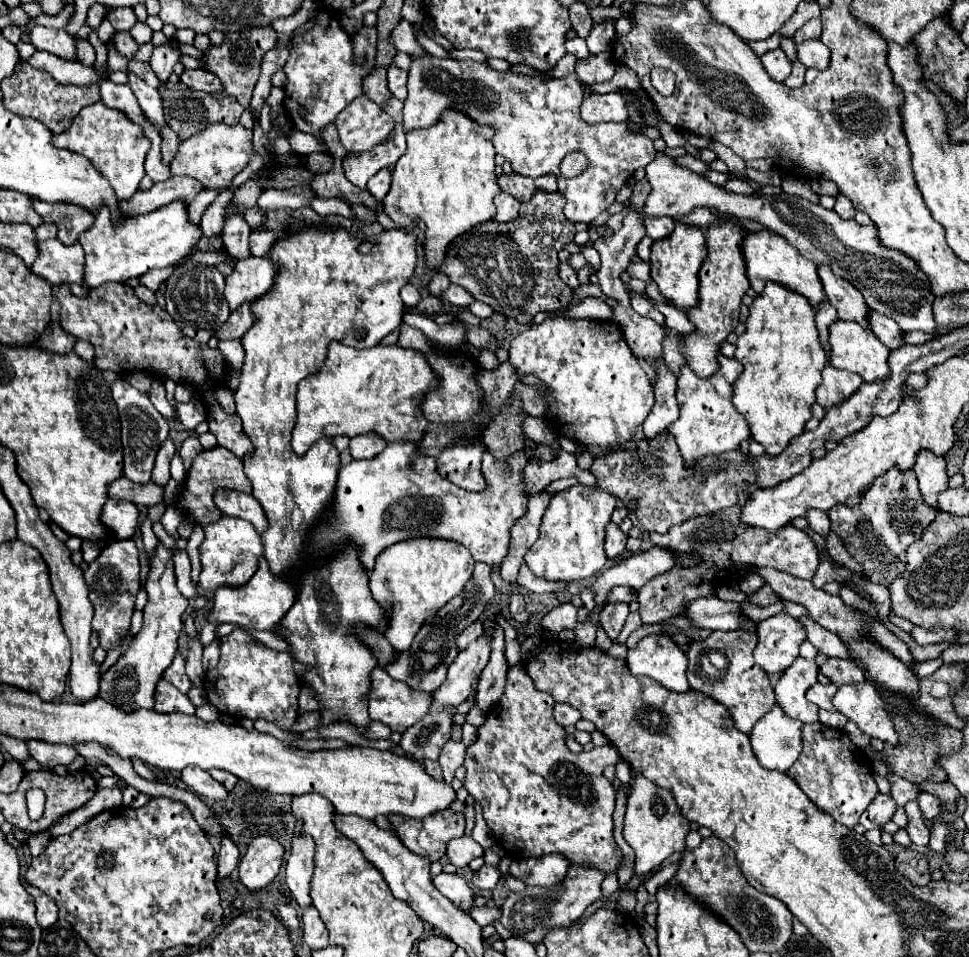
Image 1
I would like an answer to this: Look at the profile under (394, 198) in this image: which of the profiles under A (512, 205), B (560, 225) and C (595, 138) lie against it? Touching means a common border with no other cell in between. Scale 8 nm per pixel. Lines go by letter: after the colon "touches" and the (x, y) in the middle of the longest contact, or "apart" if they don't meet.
A: touches (494, 204)
B: touches (461, 235)
C: touches (467, 118)

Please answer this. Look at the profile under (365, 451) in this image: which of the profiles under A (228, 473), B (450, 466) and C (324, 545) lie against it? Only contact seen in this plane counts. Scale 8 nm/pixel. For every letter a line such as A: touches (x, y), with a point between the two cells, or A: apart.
A: apart
B: apart
C: touches (374, 456)

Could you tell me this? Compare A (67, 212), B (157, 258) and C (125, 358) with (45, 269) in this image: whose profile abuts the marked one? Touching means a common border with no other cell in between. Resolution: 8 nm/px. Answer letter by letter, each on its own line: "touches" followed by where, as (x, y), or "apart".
A: touches (65, 243)
B: touches (84, 261)
C: touches (60, 284)

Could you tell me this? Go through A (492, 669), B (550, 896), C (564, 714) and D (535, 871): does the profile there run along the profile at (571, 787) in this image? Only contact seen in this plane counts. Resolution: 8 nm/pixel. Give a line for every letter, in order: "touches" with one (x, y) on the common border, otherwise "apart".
A: touches (502, 692)
B: touches (589, 864)
C: touches (555, 719)
D: touches (545, 855)

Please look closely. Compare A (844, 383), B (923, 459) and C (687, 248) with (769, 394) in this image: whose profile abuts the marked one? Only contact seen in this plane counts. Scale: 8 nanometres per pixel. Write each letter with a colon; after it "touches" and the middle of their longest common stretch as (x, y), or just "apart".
A: touches (820, 382)
B: apart
C: apart

